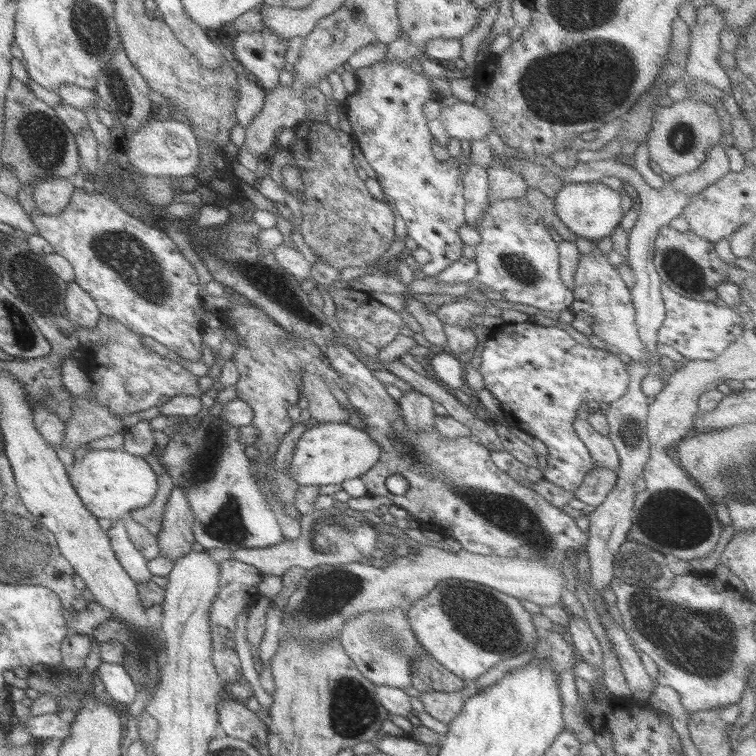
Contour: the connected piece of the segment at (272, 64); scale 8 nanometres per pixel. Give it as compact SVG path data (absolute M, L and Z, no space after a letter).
M263 22L261 24L261 31L237 32L230 49L243 71L265 92L269 92L279 85L278 76L284 69L287 40L273 34Z

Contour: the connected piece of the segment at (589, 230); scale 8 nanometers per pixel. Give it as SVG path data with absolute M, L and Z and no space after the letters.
M601 182L563 184L553 197L554 213L561 224L579 238L597 241L603 236L610 236L621 220L619 194Z

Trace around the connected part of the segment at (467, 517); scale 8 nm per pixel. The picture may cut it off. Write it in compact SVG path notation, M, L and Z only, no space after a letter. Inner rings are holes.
M337 337L324 348L329 366L342 376L343 393L358 417L365 424L365 432L380 446L378 461L366 470L359 478L362 480L367 495L385 496L407 514L415 516L419 530L430 530L443 538L456 540L461 548L470 554L495 557L539 558L545 564L567 571L571 583L576 582L576 569L579 549L586 549L587 535L575 525L574 518L567 511L551 506L541 496L535 494L529 487L525 487L511 479L500 469L497 469L491 458L490 450L479 443L472 442L469 437L455 437L443 439L438 432L413 432L406 427L401 418L399 405L387 395L381 384L357 357L344 345L343 340ZM391 474L399 474L407 480L409 488L403 495L393 495L385 489L384 479Z

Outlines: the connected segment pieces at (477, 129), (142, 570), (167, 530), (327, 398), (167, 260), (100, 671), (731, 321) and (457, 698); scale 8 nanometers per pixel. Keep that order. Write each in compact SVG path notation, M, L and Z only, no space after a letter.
M461 101L446 107L441 105L436 119L451 138L467 142L482 140L493 129L491 119L482 108Z
M113 521L111 527L106 530L106 534L109 546L127 576L136 584L150 582L152 574L148 569L146 560L128 540L124 525Z
M173 486L164 504L159 533L156 535L158 556L177 560L191 551L194 542L191 530L195 521L185 491Z
M300 372L303 397L307 400L307 412L316 424L340 423L348 419L348 412L329 393L323 380L310 372Z
M74 189L61 212L43 214L35 208L32 214L30 221L38 235L49 242L53 254L67 260L75 278L74 284L93 300L100 316L119 322L137 336L152 338L185 360L200 360L205 311L201 308L198 277L163 230L154 229L151 223L133 217L103 191L87 194L83 189Z
M101 661L95 673L109 700L128 705L135 698L138 688L123 665Z
M665 284L659 287L665 310L661 327L657 330L657 343L672 346L687 360L704 361L715 358L729 343L733 343L744 330L743 323L733 307L716 302L699 302L675 294Z
M468 681L461 690L450 693L439 691L420 692L421 695L417 699L429 716L445 725L449 725L449 722L461 710L465 699L471 698L479 691L480 688L478 686L475 687L472 681Z

